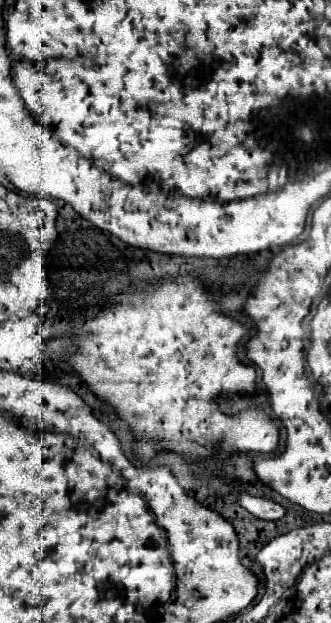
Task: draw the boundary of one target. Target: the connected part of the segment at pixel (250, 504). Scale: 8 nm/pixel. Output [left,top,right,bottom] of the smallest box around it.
[239,495,285,521]

